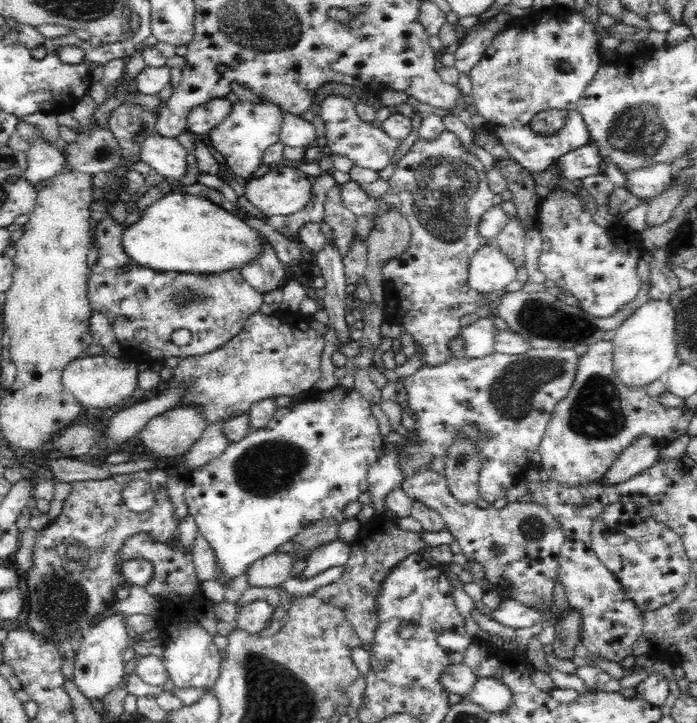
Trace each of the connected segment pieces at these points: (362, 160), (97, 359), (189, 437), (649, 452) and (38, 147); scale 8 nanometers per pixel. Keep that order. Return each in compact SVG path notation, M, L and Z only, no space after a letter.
M330 96L324 98L321 103L321 117L326 128L326 142L330 147L330 154L342 154L350 158L353 164L362 168L380 171L388 166L400 141L388 136L380 126L374 126L360 118L356 109L357 104L352 103L349 98Z
M106 353L84 355L66 365L61 381L65 390L70 390L88 415L96 415L103 409L123 406L129 398L132 399L132 393L138 388L138 374L141 367L138 363L128 359L121 360Z
M180 405L154 416L137 436L152 456L181 458L208 425L198 407Z
M640 436L638 440L632 442L618 459L612 464L604 479L605 486L620 484L630 480L630 477L638 476L646 468L651 468L657 459L662 448L662 443L658 443L648 436Z
M35 141L27 150L28 166L24 168L24 177L35 185L38 181L52 178L62 171L66 164L66 155L53 144Z

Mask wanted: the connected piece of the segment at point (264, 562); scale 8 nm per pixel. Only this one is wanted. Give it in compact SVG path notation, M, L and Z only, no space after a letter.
M277 549L264 558L256 560L248 568L248 582L251 586L274 588L292 577L293 555L279 552Z

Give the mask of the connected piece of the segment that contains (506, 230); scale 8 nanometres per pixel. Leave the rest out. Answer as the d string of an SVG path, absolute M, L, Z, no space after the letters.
M516 214L513 217L509 217L508 224L502 228L502 232L496 236L493 242L496 246L500 247L502 253L506 253L506 256L514 261L516 269L526 264L523 251L526 232L527 230L525 230L521 218Z

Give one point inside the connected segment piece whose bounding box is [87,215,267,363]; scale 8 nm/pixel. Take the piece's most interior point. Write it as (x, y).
(213, 307)

